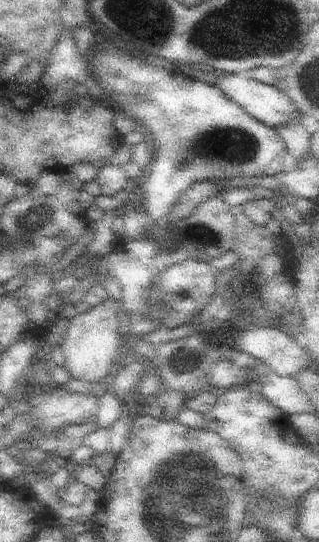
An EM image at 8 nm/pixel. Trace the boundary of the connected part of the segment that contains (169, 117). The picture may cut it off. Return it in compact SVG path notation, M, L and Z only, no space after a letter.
M111 46L101 48L97 60L91 64L91 73L98 85L107 94L103 104L111 110L132 117L140 128L148 133L155 145L155 161L148 175L138 183L138 199L146 206L147 214L155 221L162 220L173 206L199 182L235 177L280 176L283 172L287 146L275 128L302 118L295 104L275 85L257 80L245 80L239 72L219 74L217 86L209 86L199 80L189 80L164 64L143 64Z

